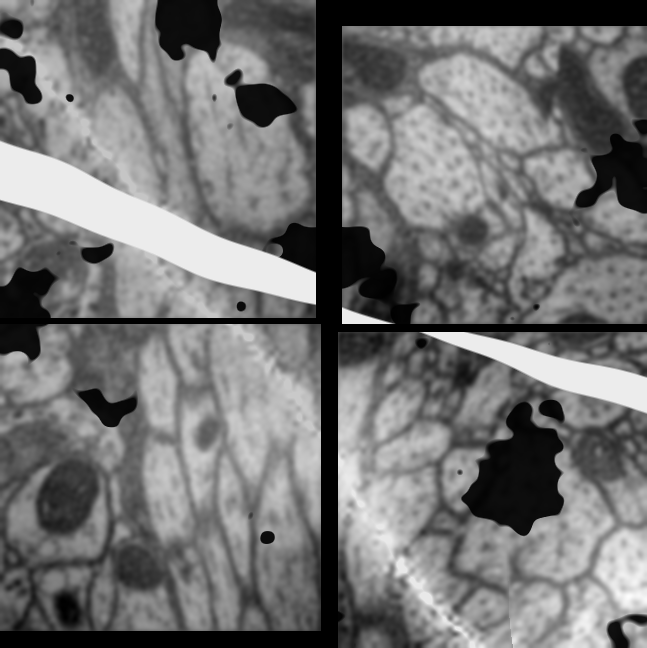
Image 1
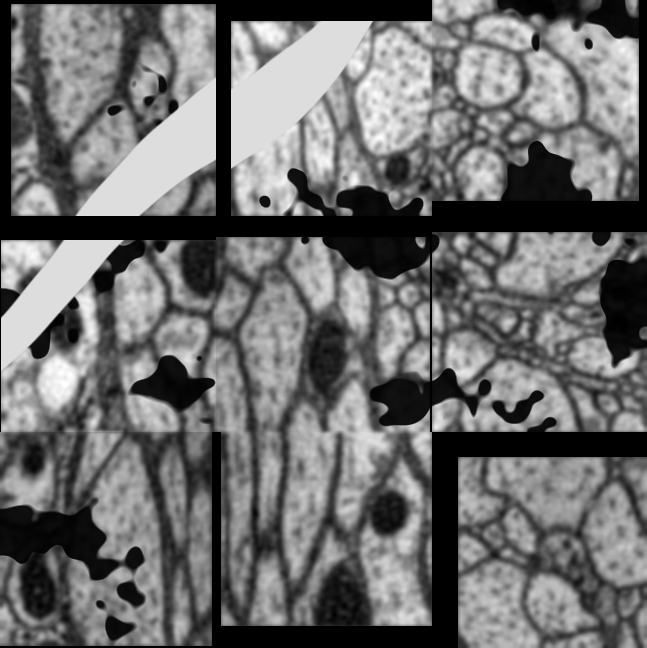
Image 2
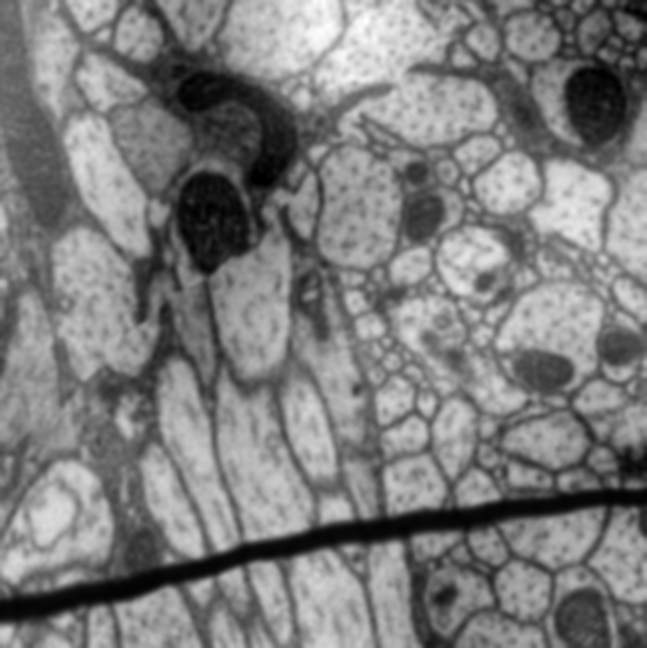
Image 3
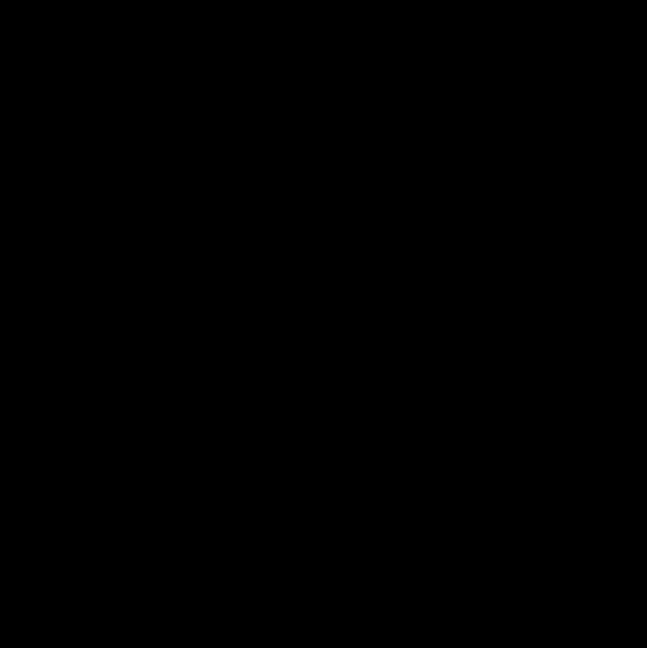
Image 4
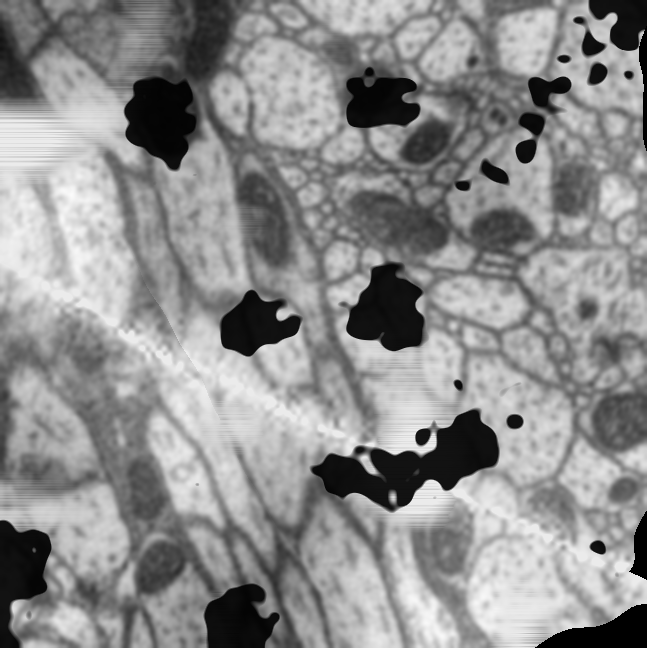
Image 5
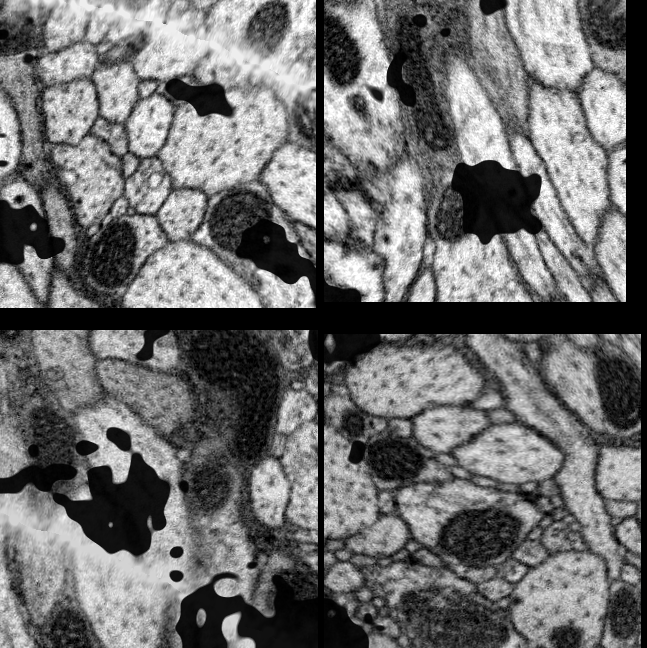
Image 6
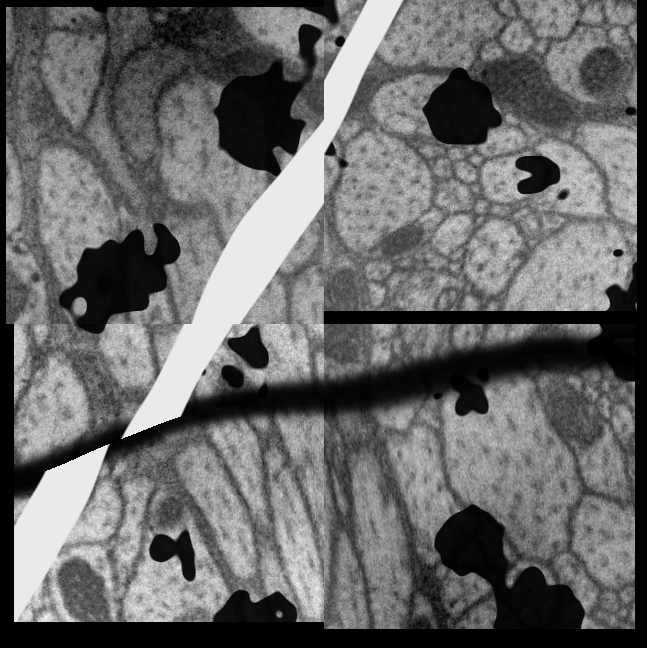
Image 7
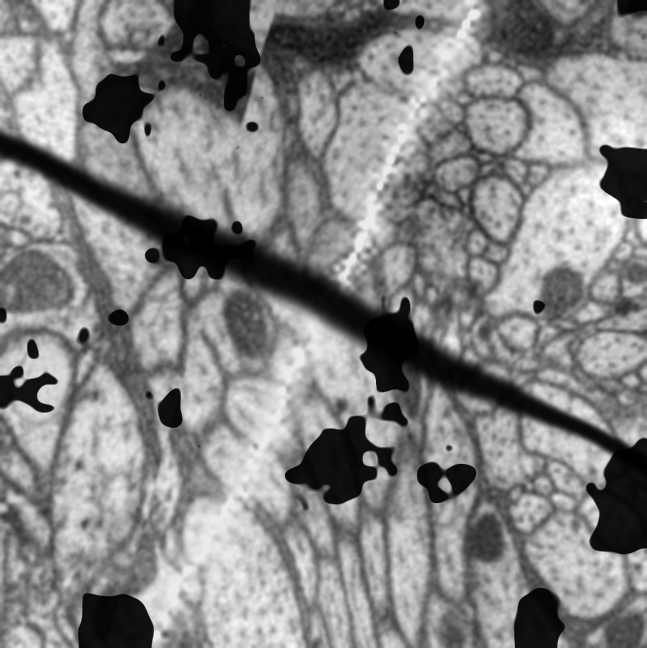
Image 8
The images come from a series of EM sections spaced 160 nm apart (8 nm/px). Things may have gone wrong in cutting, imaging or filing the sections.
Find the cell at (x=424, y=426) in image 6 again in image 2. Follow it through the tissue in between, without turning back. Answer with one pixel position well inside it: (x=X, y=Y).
(x=502, y=31)

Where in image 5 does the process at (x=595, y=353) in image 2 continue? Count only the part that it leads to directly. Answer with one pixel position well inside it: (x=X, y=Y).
(x=488, y=302)

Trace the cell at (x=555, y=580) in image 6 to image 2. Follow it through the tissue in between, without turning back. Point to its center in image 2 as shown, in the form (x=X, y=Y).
(x=565, y=239)

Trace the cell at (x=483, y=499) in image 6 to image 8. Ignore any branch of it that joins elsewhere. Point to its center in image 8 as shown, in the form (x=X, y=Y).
(x=496, y=205)

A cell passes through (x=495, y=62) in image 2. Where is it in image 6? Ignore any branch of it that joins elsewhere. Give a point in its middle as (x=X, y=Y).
(x=516, y=458)

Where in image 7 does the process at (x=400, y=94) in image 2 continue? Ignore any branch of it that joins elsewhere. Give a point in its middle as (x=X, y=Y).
(x=385, y=189)

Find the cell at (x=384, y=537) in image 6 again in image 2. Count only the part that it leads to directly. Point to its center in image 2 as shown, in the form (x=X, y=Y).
(x=437, y=129)

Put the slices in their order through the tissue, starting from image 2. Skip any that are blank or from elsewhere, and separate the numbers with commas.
2, 8, 7, 1, 3, 5, 6

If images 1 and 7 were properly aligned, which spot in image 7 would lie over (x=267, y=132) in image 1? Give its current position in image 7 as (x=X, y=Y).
(x=249, y=184)

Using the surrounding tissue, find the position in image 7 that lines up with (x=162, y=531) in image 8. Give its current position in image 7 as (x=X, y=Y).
(x=101, y=486)

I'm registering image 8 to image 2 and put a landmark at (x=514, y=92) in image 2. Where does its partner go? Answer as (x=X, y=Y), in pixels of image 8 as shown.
(x=512, y=135)

